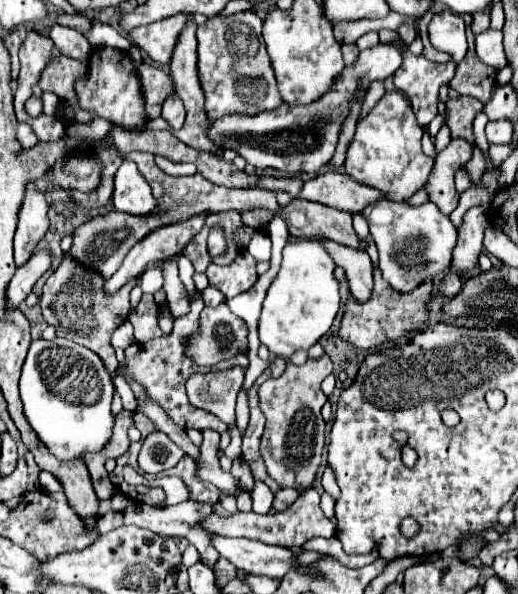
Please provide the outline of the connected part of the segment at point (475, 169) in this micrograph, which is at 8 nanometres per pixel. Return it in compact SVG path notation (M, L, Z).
M474 147L472 159L470 159L462 169L468 173L468 177L470 177L470 181L472 181L472 183L478 183L478 181L480 181L480 177L482 177L482 173L484 173L484 165L486 165L484 153L482 153L478 147Z

